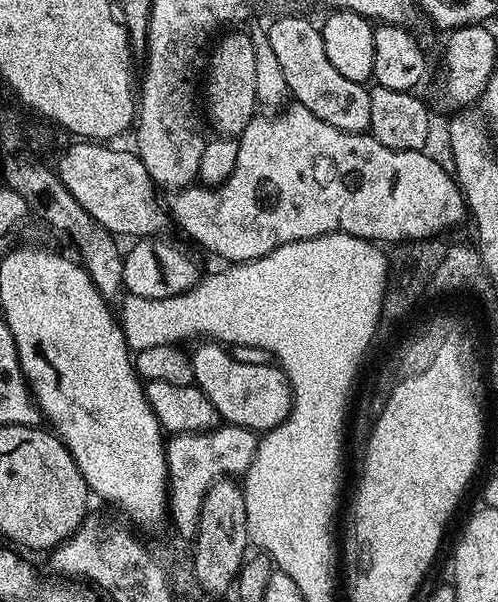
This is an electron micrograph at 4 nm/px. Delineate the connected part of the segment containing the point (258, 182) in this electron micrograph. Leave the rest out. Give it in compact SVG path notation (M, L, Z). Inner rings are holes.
M294 102L293 107L286 109L282 115L258 114L253 122L247 125L247 129L241 132L237 148L239 157L235 161L235 169L231 177L225 179L220 185L194 185L192 187L182 187L174 190L173 195L167 199L167 210L174 224L178 223L195 242L201 247L206 247L213 255L218 255L221 259L226 259L226 264L249 263L252 259L263 257L275 249L279 249L288 243L303 241L304 239L314 239L320 235L352 235L355 239L368 239L370 241L380 241L382 244L395 243L394 245L405 245L410 241L421 239L432 239L444 236L444 231L449 231L452 227L457 227L467 219L467 204L465 194L461 192L461 187L457 184L456 178L451 174L450 168L441 163L436 163L425 151L396 151L387 149L374 139L369 133L347 133L343 129L335 129L335 125L327 125L327 121L319 121L311 109L307 109L303 104Z

